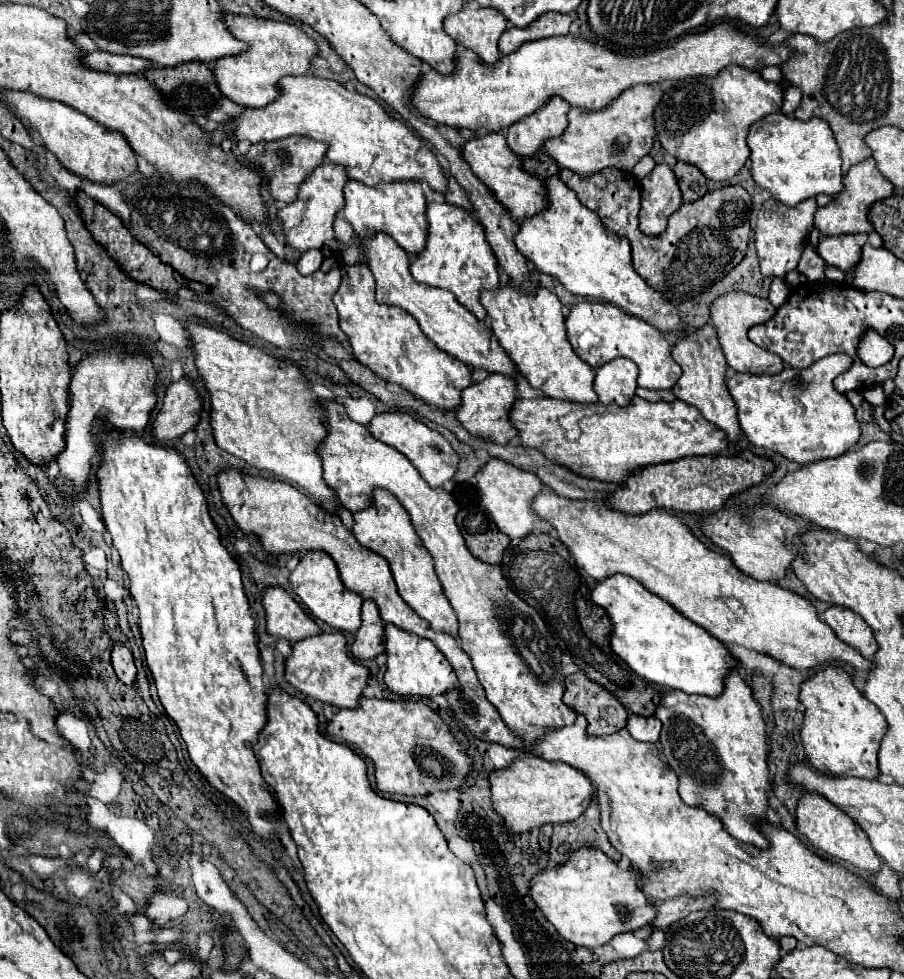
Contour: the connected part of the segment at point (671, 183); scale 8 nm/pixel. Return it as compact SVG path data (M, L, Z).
M658 164L646 178L642 178L640 186L640 230L646 236L660 236L666 230L670 214L674 214L682 204L682 194L674 172L668 164Z

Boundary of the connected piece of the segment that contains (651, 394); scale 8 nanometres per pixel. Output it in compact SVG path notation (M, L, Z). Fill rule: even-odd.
M638 388L636 394L644 400L650 400L650 402L674 402L676 400L676 396L670 390L644 390L644 388Z

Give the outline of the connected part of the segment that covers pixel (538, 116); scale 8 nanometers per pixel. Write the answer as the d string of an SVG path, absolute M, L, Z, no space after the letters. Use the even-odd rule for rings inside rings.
M558 96L552 98L540 112L526 116L508 128L506 142L518 156L534 156L550 138L558 138L568 128L568 110Z

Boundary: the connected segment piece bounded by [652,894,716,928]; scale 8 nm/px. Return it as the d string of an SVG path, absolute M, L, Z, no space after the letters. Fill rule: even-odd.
M688 894L672 898L672 900L658 900L658 902L654 902L656 908L658 908L658 916L652 922L652 926L666 928L672 922L688 916L694 910L702 910L702 908L714 906L714 902L716 902L714 898L704 898L702 900L702 898L694 898L694 896L688 896Z

